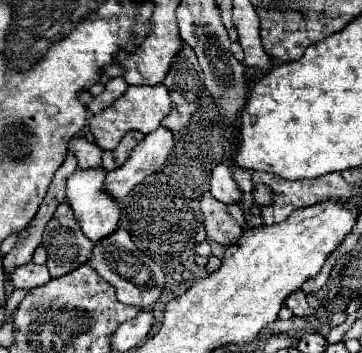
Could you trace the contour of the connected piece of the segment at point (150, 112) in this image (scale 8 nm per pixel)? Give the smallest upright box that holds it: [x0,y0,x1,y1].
[88,85,172,151]

